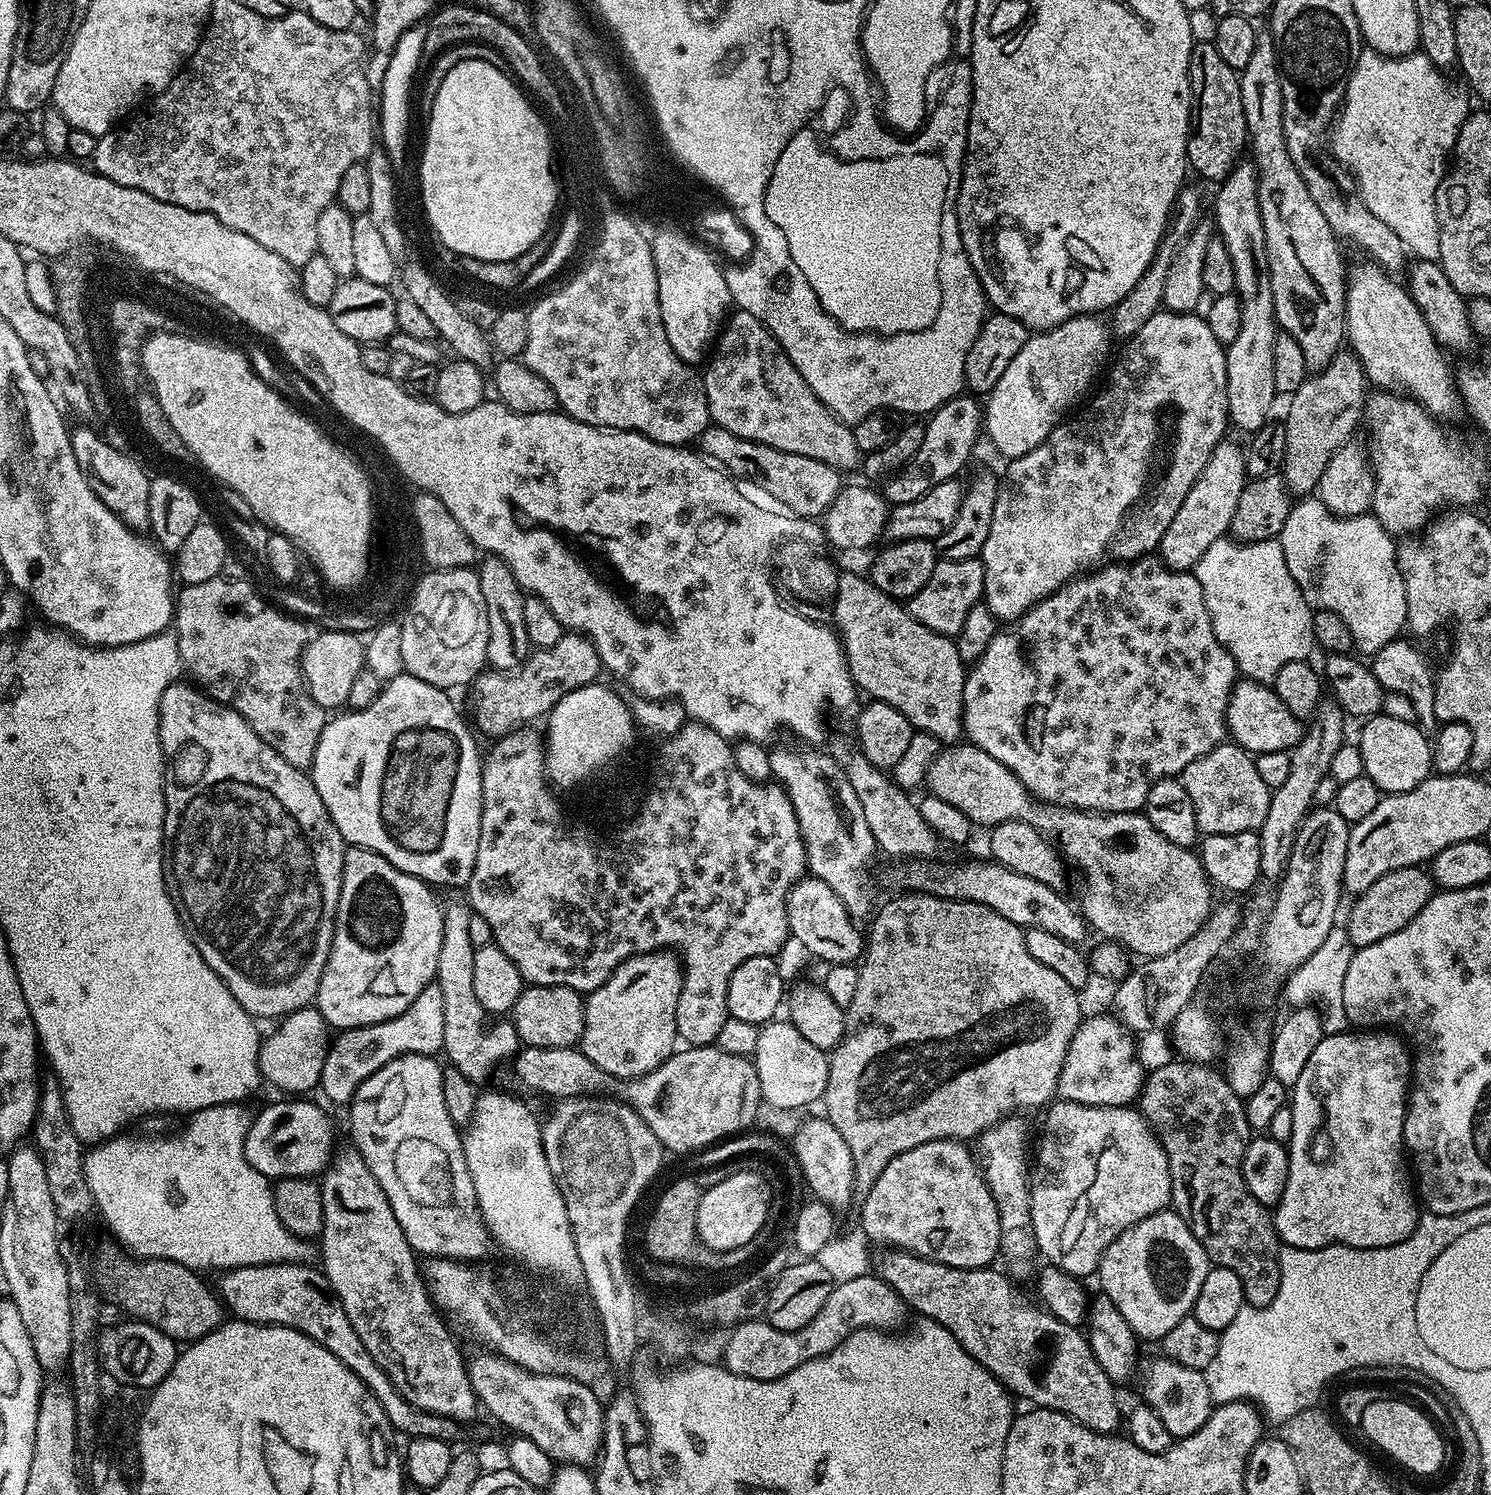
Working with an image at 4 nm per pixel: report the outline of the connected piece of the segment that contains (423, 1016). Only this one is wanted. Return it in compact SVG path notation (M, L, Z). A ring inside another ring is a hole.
M430 983L394 1018L390 1018L381 1024L371 1024L361 1028L345 1028L335 1033L334 1039L328 1045L328 1053L325 1058L325 1065L322 1066L319 1091L324 1091L324 1096L332 1104L351 1105L354 1094L370 1074L382 1070L386 1062L390 1062L399 1056L406 1054L422 1054L423 1056L435 1057L444 1047L444 1035L446 1034L446 1014L442 1010L442 990L436 983Z

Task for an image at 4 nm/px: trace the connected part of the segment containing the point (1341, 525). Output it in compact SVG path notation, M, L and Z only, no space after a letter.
M1308 496L1297 501L1286 518L1278 537L1299 590L1314 610L1338 614L1350 626L1353 647L1364 656L1373 656L1384 645L1397 639L1407 625L1405 583L1398 570L1395 539L1371 514L1335 516L1319 497Z

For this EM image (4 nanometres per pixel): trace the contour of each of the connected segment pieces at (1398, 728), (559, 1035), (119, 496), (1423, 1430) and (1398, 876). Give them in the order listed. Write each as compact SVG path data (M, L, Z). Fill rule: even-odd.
M1381 714L1369 716L1361 728L1364 729L1360 732L1358 747L1362 754L1364 775L1370 777L1381 793L1409 792L1428 779L1433 771L1432 745L1429 737L1424 737L1427 735L1416 724Z
M566 986L525 987L514 1002L510 1019L521 1045L529 1048L574 1048L579 1045L584 1029L585 997Z
M80 426L84 428L71 429L72 449L74 458L78 458L80 469L88 484L94 490L106 506L127 528L133 530L144 530L148 528L148 519L150 518L150 472L147 472L138 461L132 456L127 456L123 447L115 448L112 444L107 444L92 426ZM124 452L126 453L124 453Z
M1374 1400L1374 1414L1359 1415L1360 1428L1364 1436L1380 1452L1385 1452L1392 1460L1397 1460L1404 1468L1409 1468L1416 1476L1432 1476L1444 1464L1444 1440L1432 1420L1420 1408L1407 1404L1404 1400Z
M1423 867L1399 868L1388 872L1374 886L1370 886L1365 892L1359 893L1348 912L1348 924L1346 931L1353 949L1365 948L1374 942L1382 942L1382 938L1390 938L1394 930L1402 930L1414 917L1430 902L1434 894L1434 881L1431 871Z

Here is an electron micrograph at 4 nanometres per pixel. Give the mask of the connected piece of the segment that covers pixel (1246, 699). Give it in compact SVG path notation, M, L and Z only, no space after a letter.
M1247 678L1241 679L1232 690L1232 698L1228 701L1227 721L1227 735L1253 754L1288 752L1295 744L1300 743L1306 731L1305 721L1286 710L1286 702L1278 698L1275 687Z

